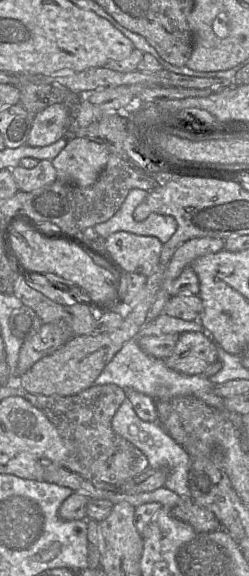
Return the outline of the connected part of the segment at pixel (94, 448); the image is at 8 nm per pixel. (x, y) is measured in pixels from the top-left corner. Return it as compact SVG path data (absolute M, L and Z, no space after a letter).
M92 385L71 396L24 393L24 397L39 409L67 440L67 469L96 482L107 482L116 487L148 469L147 457L112 429L112 418L127 398L126 391L119 386Z

